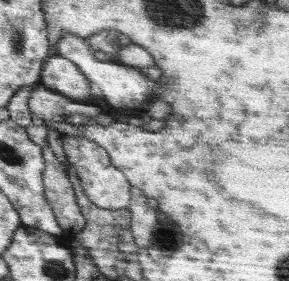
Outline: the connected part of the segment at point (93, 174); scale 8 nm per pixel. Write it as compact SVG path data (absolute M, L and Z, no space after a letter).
M64 136L62 137L64 144L64 153L68 162L71 162L73 170L76 170L77 176L84 187L85 196L89 198L93 204L99 208L106 208L107 210L117 210L129 204L129 183L123 175L123 172L111 164L109 155L105 149L97 145L90 138L83 138L82 136Z

